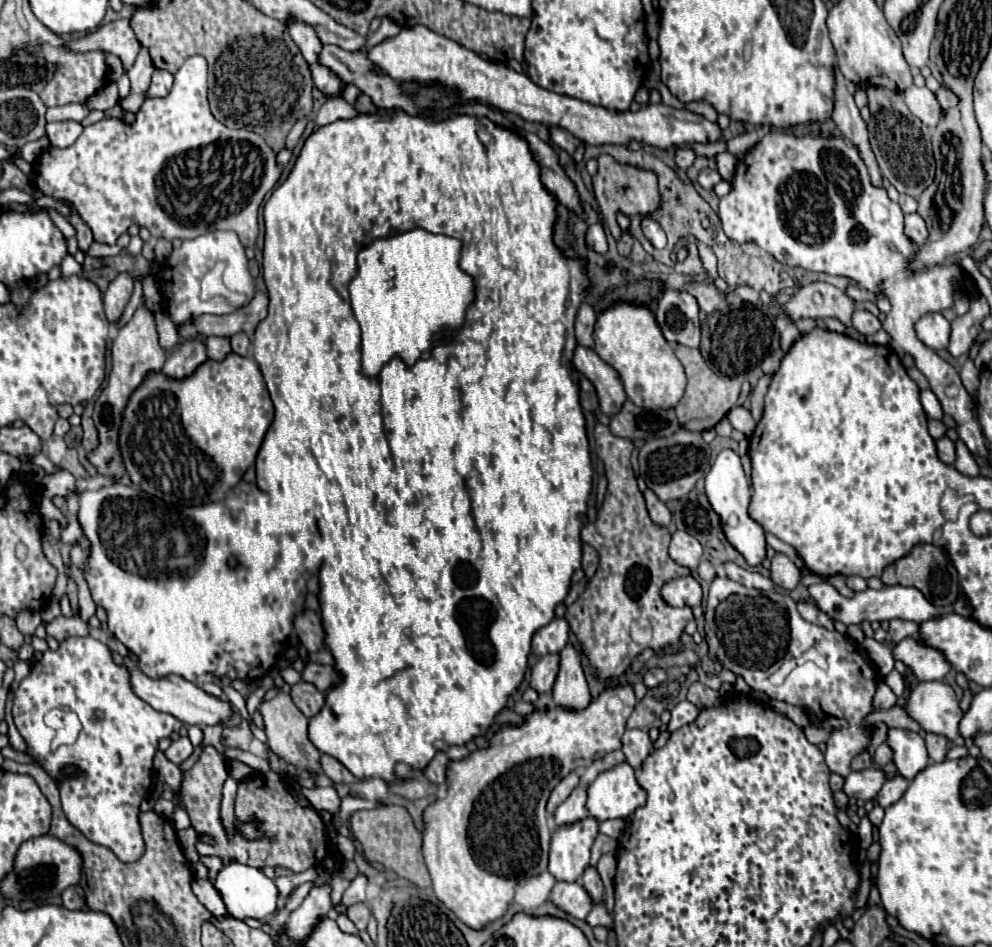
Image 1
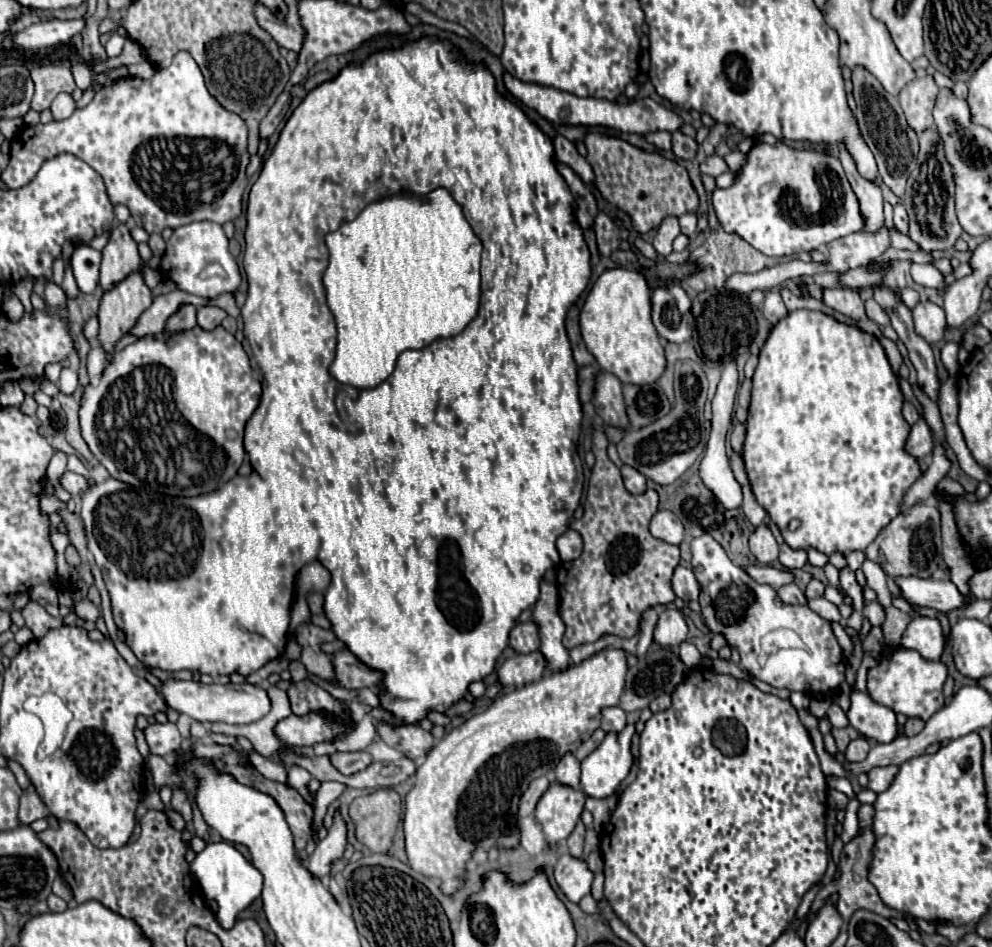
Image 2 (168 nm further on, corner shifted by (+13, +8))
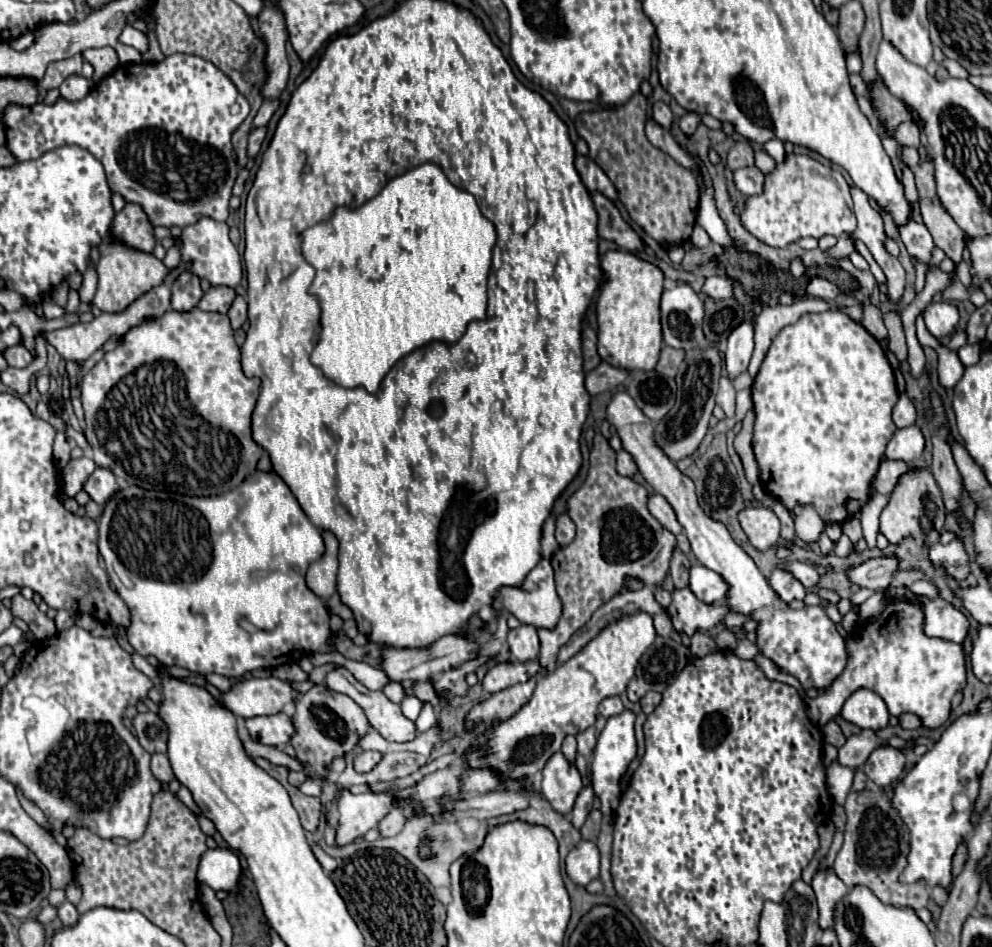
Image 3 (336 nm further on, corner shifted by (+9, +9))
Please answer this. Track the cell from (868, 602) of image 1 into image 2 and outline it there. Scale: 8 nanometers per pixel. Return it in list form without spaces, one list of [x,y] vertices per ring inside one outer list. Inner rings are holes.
[[[897,577],[895,585],[899,587],[897,597],[903,597],[913,607],[929,607],[941,613],[963,607],[969,603],[949,579],[919,579],[919,577]]]

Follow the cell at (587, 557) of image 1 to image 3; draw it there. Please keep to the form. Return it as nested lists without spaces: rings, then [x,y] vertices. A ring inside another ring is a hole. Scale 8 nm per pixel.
[[[559,514],[555,520],[555,538],[561,546],[569,544],[575,538],[575,526],[567,514]]]

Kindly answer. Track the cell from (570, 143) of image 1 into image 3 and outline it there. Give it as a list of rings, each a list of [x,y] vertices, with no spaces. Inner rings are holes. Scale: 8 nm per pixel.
[[[577,156],[575,158],[575,168],[581,174],[581,180],[589,188],[589,192],[597,190],[597,192],[605,194],[611,202],[617,202],[617,188],[613,186],[613,182],[609,182],[607,174],[591,158]]]

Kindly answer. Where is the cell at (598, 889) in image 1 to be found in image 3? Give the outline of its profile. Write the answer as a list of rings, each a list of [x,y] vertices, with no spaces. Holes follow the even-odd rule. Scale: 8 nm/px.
[[[589,782],[587,786],[581,788],[581,794],[577,794],[577,802],[575,802],[575,806],[573,806],[573,818],[571,818],[571,822],[573,822],[575,828],[581,828],[581,826],[583,826],[587,814],[591,812],[593,798],[595,798],[595,794],[593,794],[593,786],[591,786],[591,782]]]

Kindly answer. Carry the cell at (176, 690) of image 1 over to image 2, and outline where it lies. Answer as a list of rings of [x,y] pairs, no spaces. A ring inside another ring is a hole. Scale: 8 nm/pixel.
[[[165,679],[159,687],[159,695],[167,703],[167,707],[175,709],[177,713],[185,713],[197,721],[225,721],[225,723],[251,723],[261,719],[269,713],[269,697],[267,693],[249,683],[227,683],[227,685],[203,685],[201,681],[179,681],[179,679]]]

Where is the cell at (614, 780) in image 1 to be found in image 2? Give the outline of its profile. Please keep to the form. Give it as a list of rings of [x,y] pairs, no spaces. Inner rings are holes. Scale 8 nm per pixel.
[[[627,724],[621,733],[607,733],[603,743],[581,761],[581,789],[587,797],[603,799],[617,791],[631,771],[631,740],[634,724]]]

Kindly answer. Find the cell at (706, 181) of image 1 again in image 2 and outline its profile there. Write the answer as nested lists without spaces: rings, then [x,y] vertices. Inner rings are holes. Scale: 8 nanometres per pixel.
[[[711,155],[711,157],[707,157],[707,159],[699,165],[699,169],[701,169],[701,173],[705,173],[705,175],[717,177],[717,175],[721,175],[721,173],[727,171],[727,165],[725,165],[723,157],[719,157],[719,155]]]

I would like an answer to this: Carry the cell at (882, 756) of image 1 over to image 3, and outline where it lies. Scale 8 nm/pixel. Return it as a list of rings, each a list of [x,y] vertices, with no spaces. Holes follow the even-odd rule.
[[[861,730],[859,734],[853,734],[851,738],[847,738],[847,742],[839,748],[837,762],[841,766],[855,770],[855,768],[865,764],[865,760],[875,750],[875,746],[877,746],[875,732],[873,730]]]

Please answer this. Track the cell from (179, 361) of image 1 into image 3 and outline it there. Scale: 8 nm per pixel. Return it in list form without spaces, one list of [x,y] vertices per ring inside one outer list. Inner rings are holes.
[[[183,270],[171,284],[171,308],[177,312],[195,308],[201,296],[203,290],[199,286],[199,278],[195,274],[189,274],[189,270]]]

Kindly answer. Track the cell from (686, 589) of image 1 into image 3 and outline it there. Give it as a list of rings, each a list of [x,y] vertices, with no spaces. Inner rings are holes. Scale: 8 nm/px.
[[[701,564],[691,568],[689,588],[703,602],[721,602],[721,600],[725,600],[725,594],[729,590],[729,586],[725,586],[725,580],[721,578],[721,574],[713,572]]]

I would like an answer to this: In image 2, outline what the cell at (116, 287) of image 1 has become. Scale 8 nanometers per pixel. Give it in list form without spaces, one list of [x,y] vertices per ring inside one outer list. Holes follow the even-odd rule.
[[[117,225],[111,233],[107,247],[103,249],[101,261],[101,289],[111,291],[129,273],[137,271],[141,257],[137,253],[137,243],[131,239],[127,225]]]

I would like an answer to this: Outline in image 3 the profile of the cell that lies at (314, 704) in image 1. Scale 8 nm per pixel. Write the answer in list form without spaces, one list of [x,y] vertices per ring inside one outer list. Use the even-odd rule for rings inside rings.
[[[313,686],[297,700],[297,710],[291,716],[293,720],[293,738],[291,744],[295,748],[295,758],[303,764],[303,772],[309,780],[325,780],[329,776],[327,768],[337,756],[345,756],[351,752],[357,742],[367,734],[369,720],[361,706],[357,706],[349,696],[333,692],[325,686]]]

